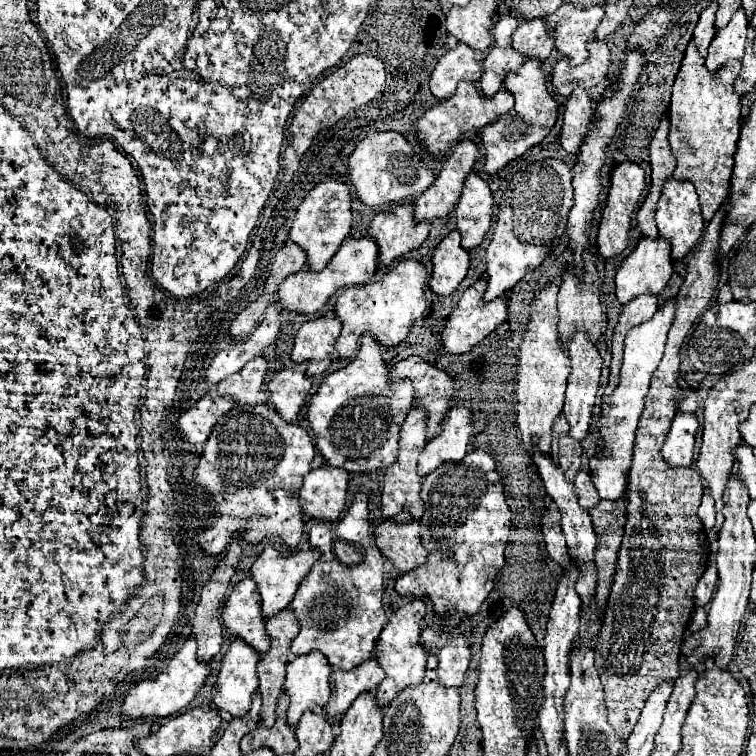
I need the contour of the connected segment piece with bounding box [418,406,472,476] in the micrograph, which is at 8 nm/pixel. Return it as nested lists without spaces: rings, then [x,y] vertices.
[[[464,406],[452,408],[448,418],[442,422],[442,432],[430,440],[418,460],[418,474],[428,476],[444,462],[458,462],[468,452],[472,434],[470,412]]]

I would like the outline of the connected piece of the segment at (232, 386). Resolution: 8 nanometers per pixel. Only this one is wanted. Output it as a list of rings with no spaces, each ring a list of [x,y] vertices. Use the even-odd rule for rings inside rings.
[[[254,358],[250,360],[240,372],[224,378],[218,384],[218,394],[220,396],[232,396],[236,404],[248,404],[248,406],[258,406],[268,402],[268,392],[262,392],[264,376],[266,376],[266,360],[264,358]]]

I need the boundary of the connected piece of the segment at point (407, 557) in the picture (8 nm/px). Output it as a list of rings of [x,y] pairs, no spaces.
[[[384,520],[374,530],[376,546],[382,556],[388,558],[394,568],[402,574],[418,568],[422,564],[422,554],[426,554],[420,544],[420,522],[400,522],[400,520]]]

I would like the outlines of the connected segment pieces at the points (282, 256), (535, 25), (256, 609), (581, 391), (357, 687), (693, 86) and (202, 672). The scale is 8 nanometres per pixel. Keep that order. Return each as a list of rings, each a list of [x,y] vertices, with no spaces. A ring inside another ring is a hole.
[[[286,242],[286,244],[276,252],[274,260],[276,260],[276,262],[274,262],[272,270],[282,272],[282,274],[280,274],[282,280],[284,280],[286,276],[290,276],[290,274],[300,272],[300,270],[304,268],[304,264],[306,264],[304,250],[302,250],[300,246],[296,246],[294,242]]]
[[[536,18],[536,20],[520,24],[516,28],[516,32],[512,34],[512,46],[528,58],[536,58],[540,62],[546,62],[550,58],[552,48],[554,48],[554,38],[546,30],[546,20]]]
[[[244,578],[234,586],[222,610],[222,626],[236,638],[248,642],[260,656],[268,650],[270,638],[264,630],[262,606],[252,578]]]
[[[576,332],[572,340],[568,342],[568,356],[572,360],[572,370],[568,378],[568,388],[566,388],[566,400],[564,400],[564,416],[570,424],[570,436],[576,440],[582,440],[590,428],[590,418],[592,418],[592,406],[594,398],[598,392],[598,380],[600,380],[600,370],[602,370],[602,358],[596,350],[596,346],[590,342],[586,332]]]
[[[374,658],[360,664],[352,672],[334,670],[332,672],[332,684],[334,684],[332,696],[326,706],[328,718],[342,716],[352,706],[352,702],[358,698],[358,694],[374,692],[382,680],[384,680],[384,670],[378,666]]]
[[[692,40],[686,48],[682,66],[676,74],[670,102],[670,148],[678,160],[674,170],[676,180],[690,180],[696,186],[702,206],[702,218],[712,220],[724,198],[728,196],[730,176],[734,168],[734,152],[740,136],[740,96],[734,94],[734,80],[738,78],[742,62],[728,62],[716,74],[708,74],[704,58]]]
[[[188,638],[184,642],[182,650],[176,652],[176,656],[170,660],[170,664],[166,666],[166,670],[162,674],[158,674],[154,680],[138,682],[128,692],[128,696],[124,698],[120,714],[126,720],[138,720],[138,718],[150,718],[150,716],[156,716],[156,718],[172,716],[172,714],[180,712],[182,708],[186,708],[194,700],[196,692],[206,682],[208,674],[210,674],[210,664],[208,662],[200,662],[196,658],[196,640]]]

